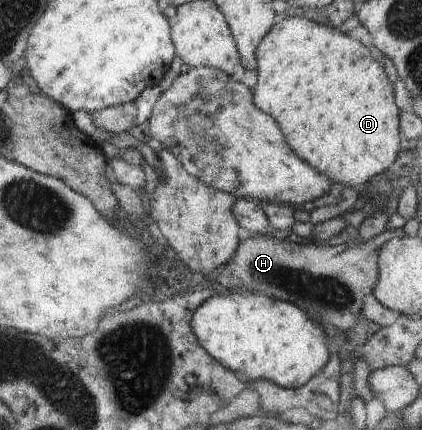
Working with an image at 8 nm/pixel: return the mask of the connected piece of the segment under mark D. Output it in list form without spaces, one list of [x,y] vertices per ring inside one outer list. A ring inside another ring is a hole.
[[[291,16],[263,36],[255,61],[257,80],[252,98],[256,108],[280,120],[280,128],[288,132],[288,144],[300,152],[299,159],[304,156],[308,164],[316,164],[316,170],[340,188],[364,185],[372,176],[393,168],[404,146],[398,128],[398,108],[394,104],[393,86],[384,68],[372,60],[367,46],[337,29],[324,28],[303,16]]]

